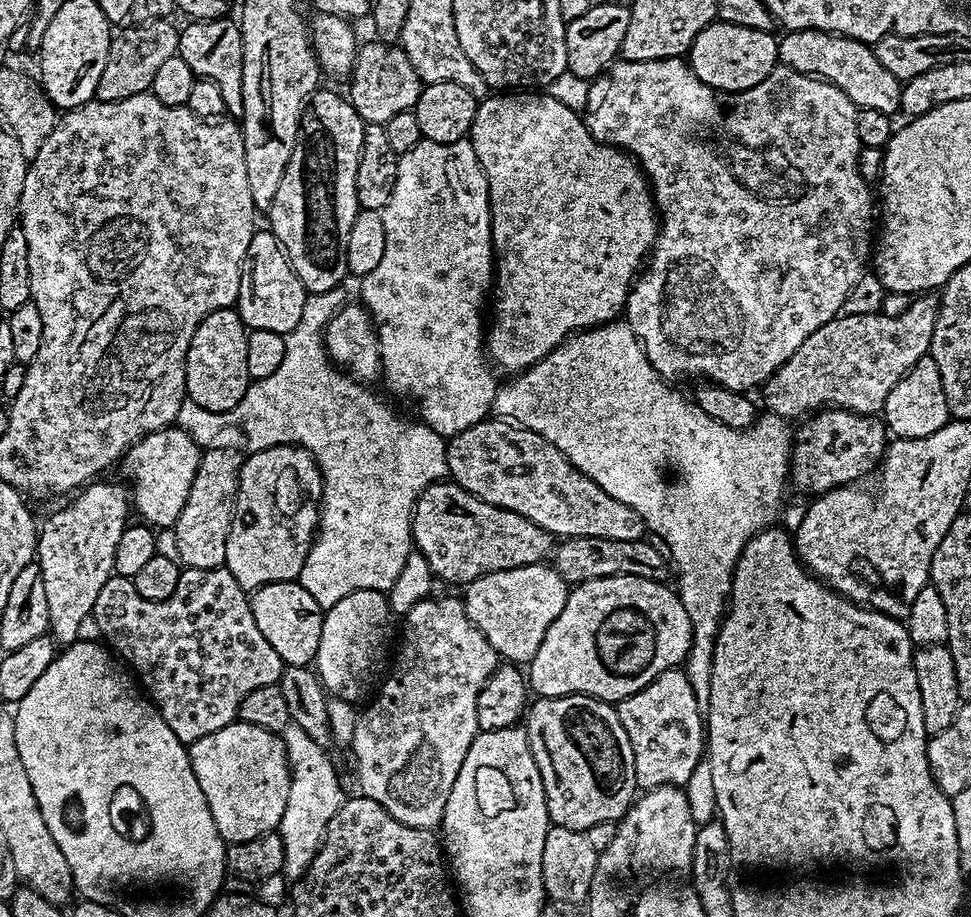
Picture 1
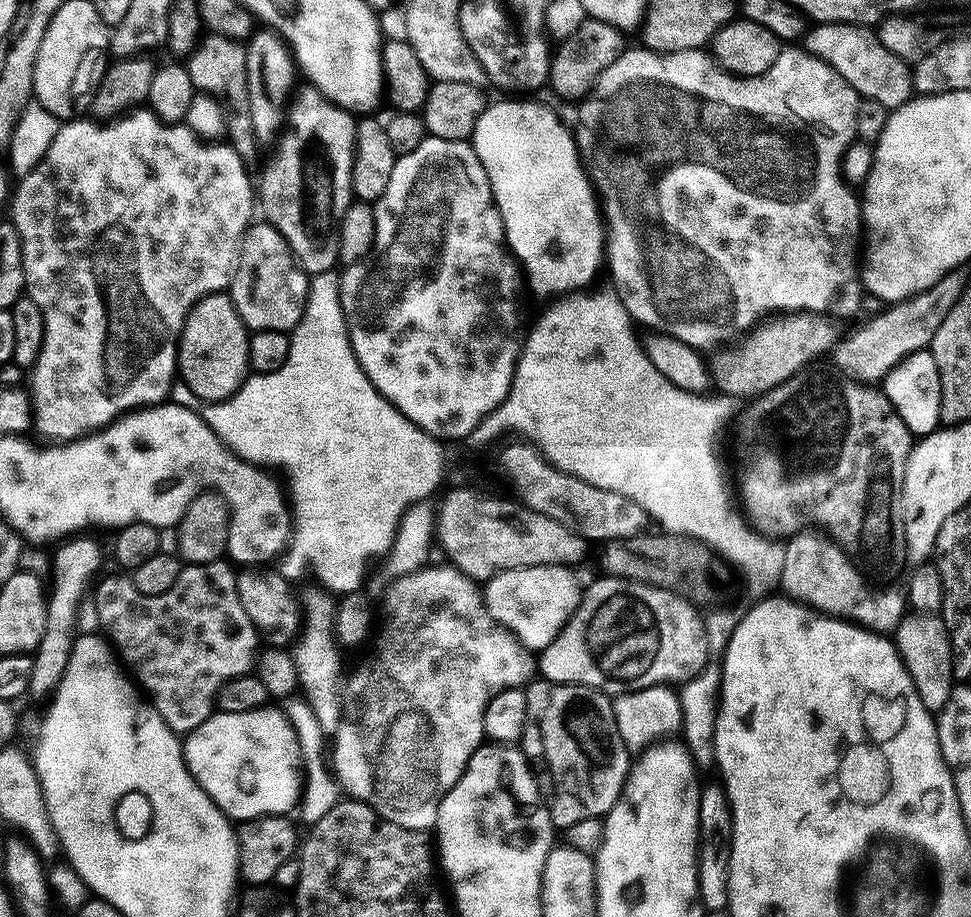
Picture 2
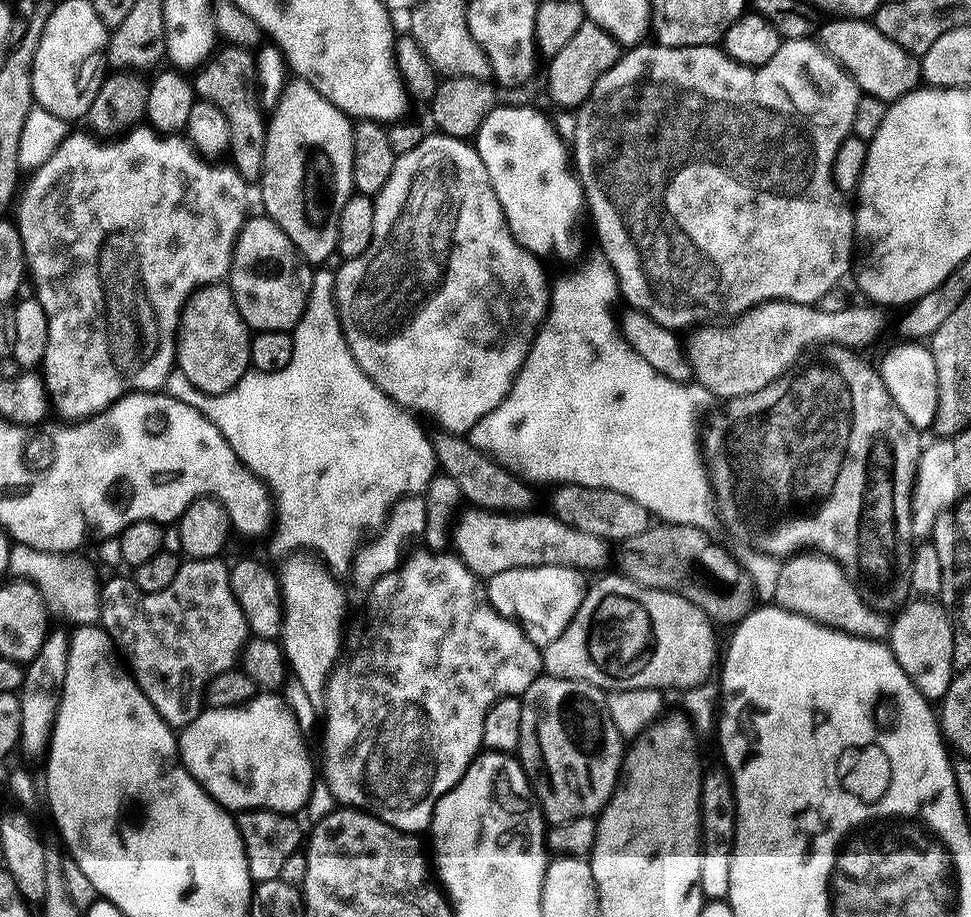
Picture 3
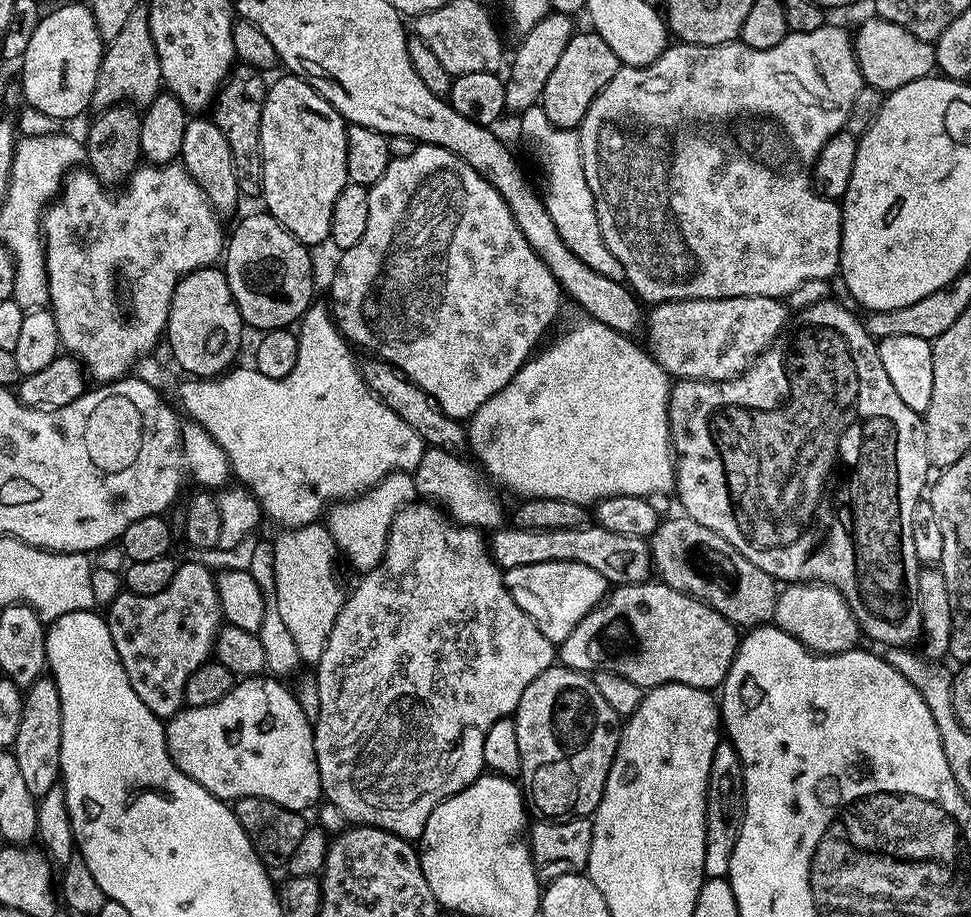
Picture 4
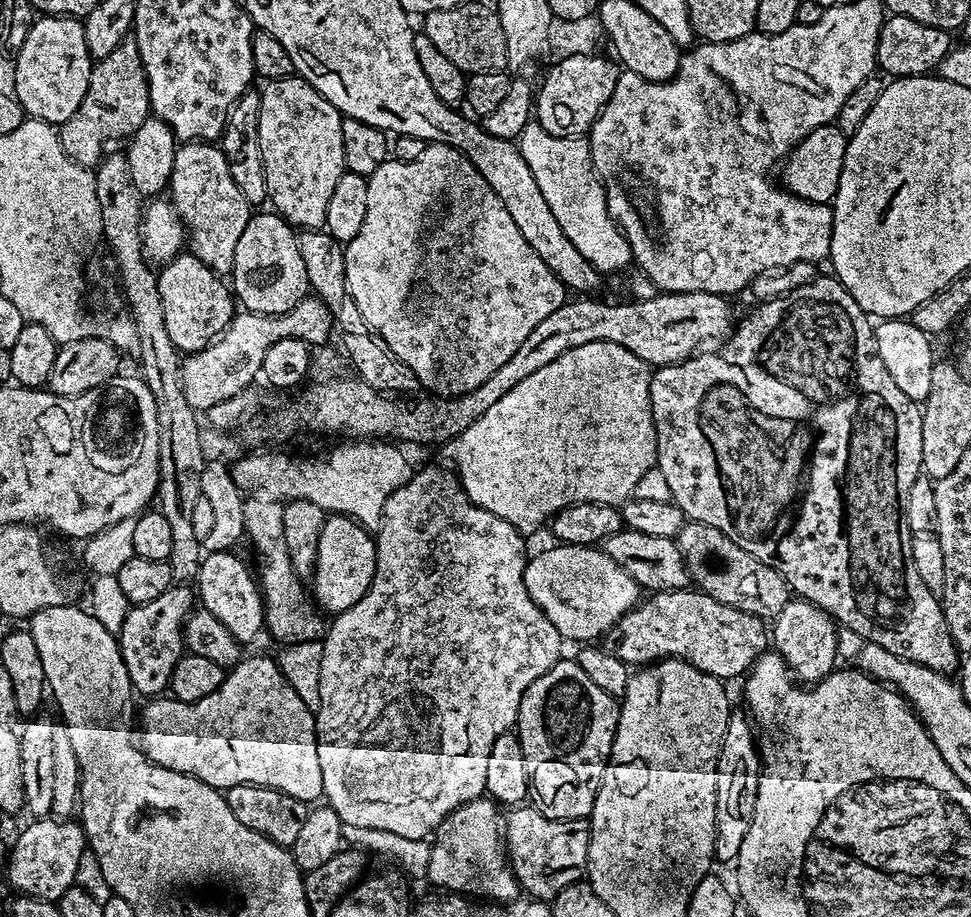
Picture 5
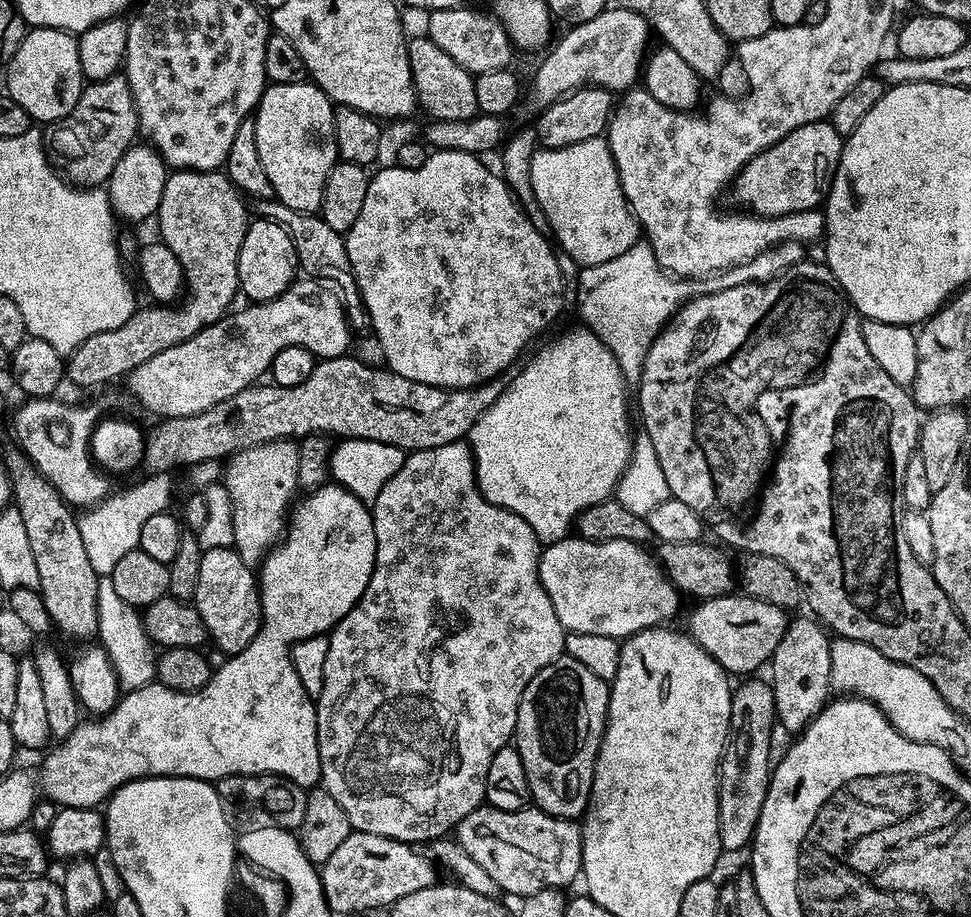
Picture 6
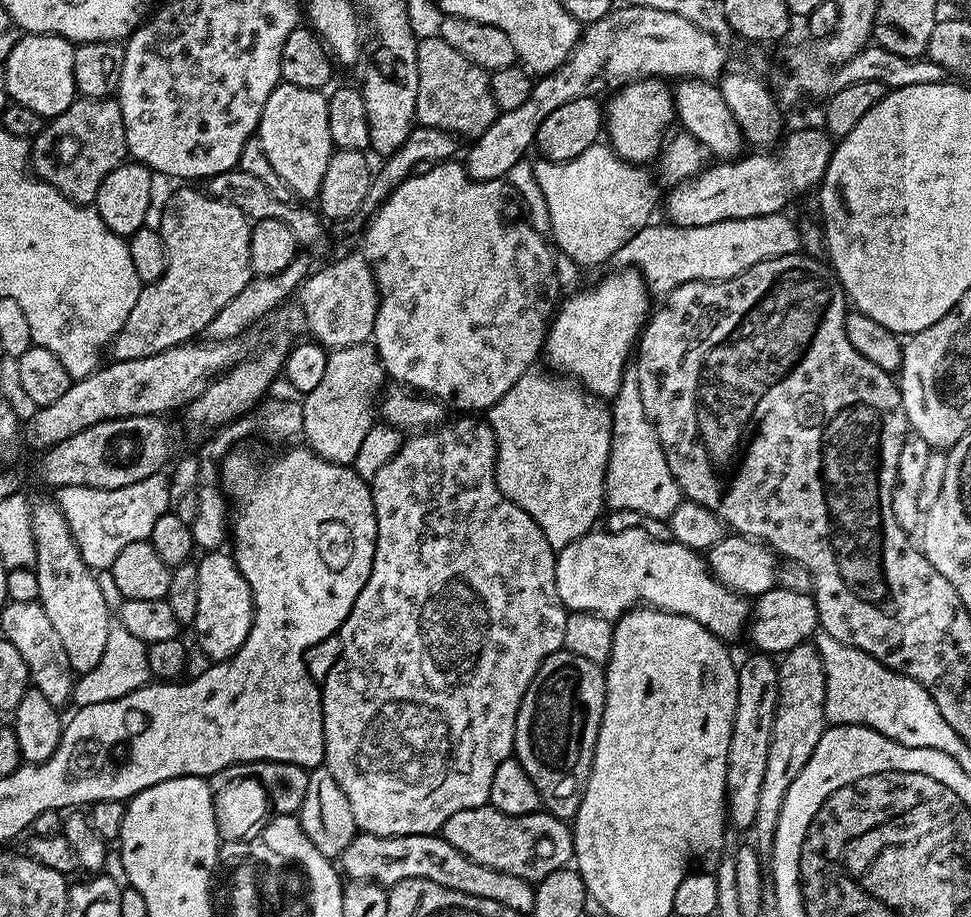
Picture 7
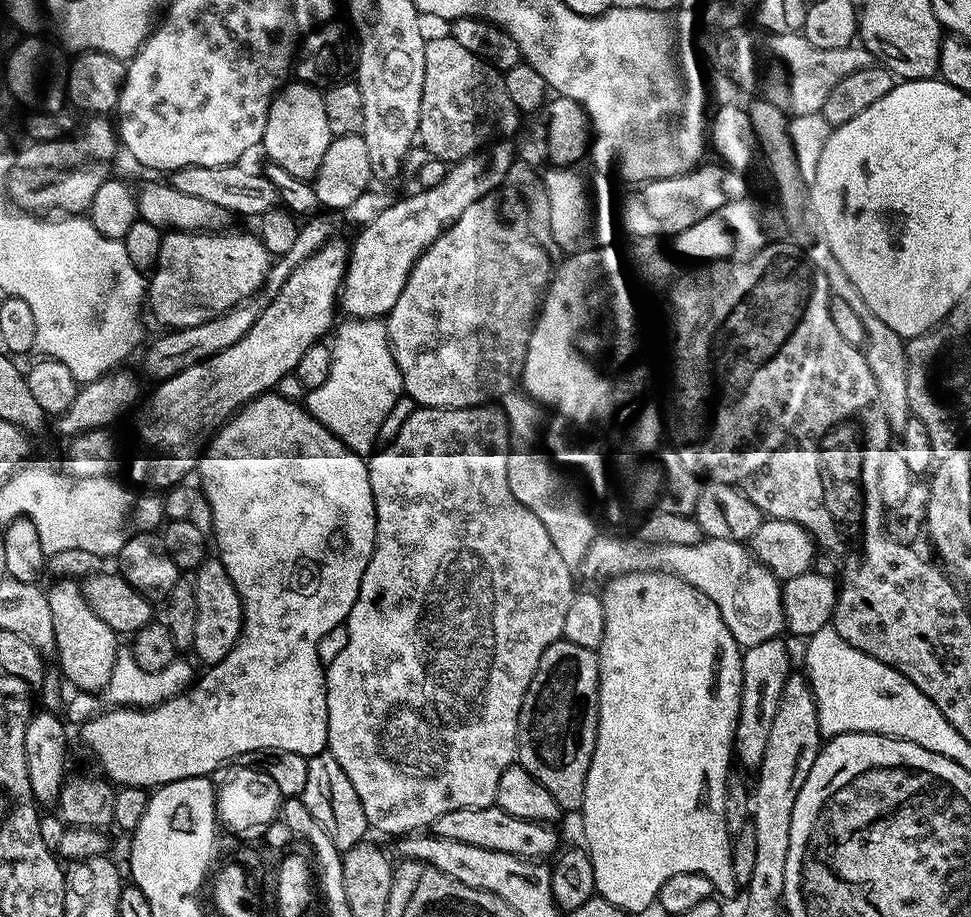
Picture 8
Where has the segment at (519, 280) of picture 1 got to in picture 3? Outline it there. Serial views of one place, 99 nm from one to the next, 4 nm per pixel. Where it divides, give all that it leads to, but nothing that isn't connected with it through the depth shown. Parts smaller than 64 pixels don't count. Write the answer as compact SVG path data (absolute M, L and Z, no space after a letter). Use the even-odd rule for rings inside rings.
M497 106L493 108L492 113L486 118L486 122L482 122L482 126L476 132L474 147L486 166L486 174L494 186L494 194L498 194L498 202L502 206L504 216L508 219L508 225L516 240L526 251L533 252L534 255L541 258L547 257L547 252L555 246L556 240L564 240L567 238L568 231L571 230L576 222L576 215L582 212L582 185L574 171L573 165L570 163L569 149L568 152L564 149L564 144L560 141L560 136L556 133L555 126L536 108L503 108L503 106Z

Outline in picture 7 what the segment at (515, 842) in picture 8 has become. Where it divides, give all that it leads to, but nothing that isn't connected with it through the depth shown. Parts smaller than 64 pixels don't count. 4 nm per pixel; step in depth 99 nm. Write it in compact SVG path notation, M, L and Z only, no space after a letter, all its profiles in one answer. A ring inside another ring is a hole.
M491 806L458 810L458 814L446 818L442 835L454 850L462 850L466 858L529 882L539 882L559 868L569 867L574 860L571 827L547 810L525 816L502 814L502 810Z

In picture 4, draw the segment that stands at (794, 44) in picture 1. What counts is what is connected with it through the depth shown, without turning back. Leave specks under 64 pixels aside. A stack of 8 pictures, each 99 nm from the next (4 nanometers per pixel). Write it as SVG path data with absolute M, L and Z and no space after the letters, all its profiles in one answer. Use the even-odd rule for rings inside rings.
M871 19L862 21L860 29L855 29L854 32L856 61L865 84L887 94L910 82L918 82L918 78L926 78L937 71L936 45L933 41L918 38L918 34L910 34L910 30L894 22Z

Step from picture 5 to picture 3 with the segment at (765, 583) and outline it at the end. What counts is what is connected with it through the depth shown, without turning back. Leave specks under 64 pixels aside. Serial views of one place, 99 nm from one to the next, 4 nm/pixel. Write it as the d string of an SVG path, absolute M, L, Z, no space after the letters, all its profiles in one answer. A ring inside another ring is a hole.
M653 523L642 534L619 545L619 571L642 586L673 592L694 602L717 625L735 626L757 607L756 584L722 545L708 540L708 534L689 524Z

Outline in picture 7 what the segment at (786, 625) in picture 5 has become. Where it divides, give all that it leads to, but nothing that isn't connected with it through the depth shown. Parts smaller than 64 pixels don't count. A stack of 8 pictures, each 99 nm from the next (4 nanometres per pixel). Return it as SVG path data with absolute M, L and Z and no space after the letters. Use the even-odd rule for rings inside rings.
M805 642L783 653L779 657L776 673L778 698L770 750L766 754L766 775L762 778L762 791L758 797L758 814L751 826L751 831L756 832L755 847L760 850L771 849L778 830L778 814L782 810L782 802L786 802L786 790L790 790L790 782L802 774L826 727L826 674L815 643Z

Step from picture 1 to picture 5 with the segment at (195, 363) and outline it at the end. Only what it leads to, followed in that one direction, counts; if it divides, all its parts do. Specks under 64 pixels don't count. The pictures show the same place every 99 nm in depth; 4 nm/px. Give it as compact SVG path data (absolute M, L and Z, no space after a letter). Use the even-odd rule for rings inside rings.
M181 254L169 260L156 272L158 282L158 298L162 298L162 315L166 317L166 334L170 334L170 342L174 342L176 351L181 354L191 354L200 351L221 336L234 315L234 296L229 285L224 284L221 277L210 270L197 256Z

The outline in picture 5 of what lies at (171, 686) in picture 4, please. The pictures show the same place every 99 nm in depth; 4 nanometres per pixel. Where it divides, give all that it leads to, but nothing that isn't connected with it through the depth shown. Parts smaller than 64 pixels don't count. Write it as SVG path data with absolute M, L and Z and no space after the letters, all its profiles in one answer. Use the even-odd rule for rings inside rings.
M173 586L166 594L158 594L151 602L129 607L118 633L122 662L126 662L126 674L133 689L144 698L156 698L168 692L170 674L181 656L185 655L184 621L194 607L194 592L188 586Z

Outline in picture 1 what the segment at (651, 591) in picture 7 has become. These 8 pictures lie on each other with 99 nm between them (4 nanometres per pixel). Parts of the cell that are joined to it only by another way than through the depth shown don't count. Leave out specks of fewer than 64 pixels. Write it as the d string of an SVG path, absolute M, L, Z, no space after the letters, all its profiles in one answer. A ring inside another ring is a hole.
M542 563L486 574L467 585L465 592L468 593L463 593L462 599L466 614L482 630L499 657L505 656L508 662L528 662L538 650L546 630L550 630L550 622L562 614L569 591L570 585L556 569Z

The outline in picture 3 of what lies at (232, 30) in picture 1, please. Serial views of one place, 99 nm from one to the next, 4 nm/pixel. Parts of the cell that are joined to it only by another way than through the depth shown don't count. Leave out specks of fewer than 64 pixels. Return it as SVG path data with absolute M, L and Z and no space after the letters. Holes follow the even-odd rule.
M221 47L195 73L194 87L199 99L218 106L218 110L222 110L222 115L226 117L226 126L230 126L227 155L232 156L231 167L236 169L245 184L259 185L260 175L264 172L268 126L266 112L263 112L265 109L262 107L262 96L258 91L255 55L246 48Z

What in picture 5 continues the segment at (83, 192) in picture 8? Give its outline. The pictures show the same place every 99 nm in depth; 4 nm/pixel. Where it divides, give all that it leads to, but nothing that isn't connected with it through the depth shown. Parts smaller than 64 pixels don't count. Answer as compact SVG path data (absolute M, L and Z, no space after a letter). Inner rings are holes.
M130 34L122 42L118 42L118 47L111 54L106 54L106 58L93 63L82 106L74 110L74 114L65 124L59 125L62 150L66 150L71 160L84 168L95 169L100 159L109 151L108 143L111 140L123 141L131 138L138 126L148 120L151 110L142 54L138 54L138 42Z

